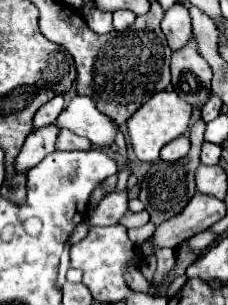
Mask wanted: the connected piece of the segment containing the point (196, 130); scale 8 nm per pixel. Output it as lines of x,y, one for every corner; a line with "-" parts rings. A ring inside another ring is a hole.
198,119
192,127
190,127
190,139
192,139
192,149
186,157
182,157
180,161
176,161
174,165
168,165
166,161
156,161
152,163
150,171
146,173
142,185
140,185
140,201
144,203
146,211
150,213
150,221
160,225
166,219
174,217
176,213
180,213
180,209
184,209
184,205
188,205
188,201
194,197
196,193
196,183
194,183
194,173
200,165
200,147
204,143
204,121

